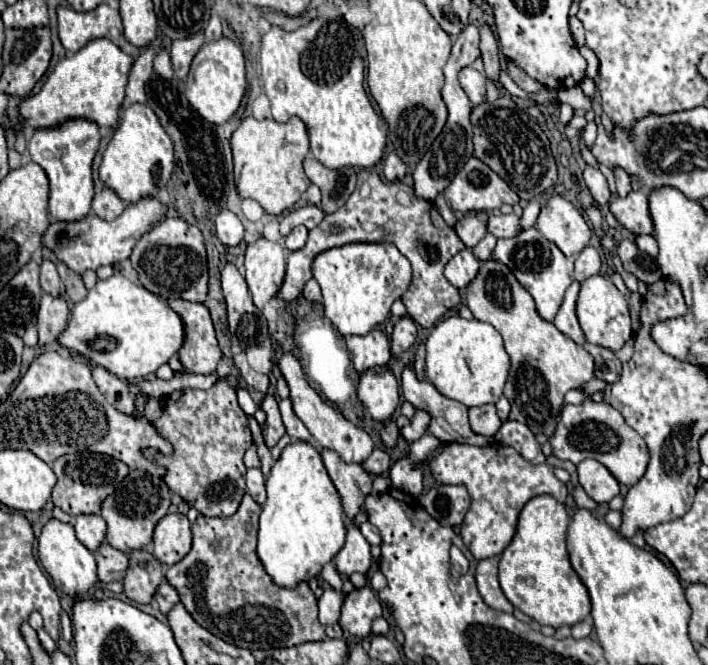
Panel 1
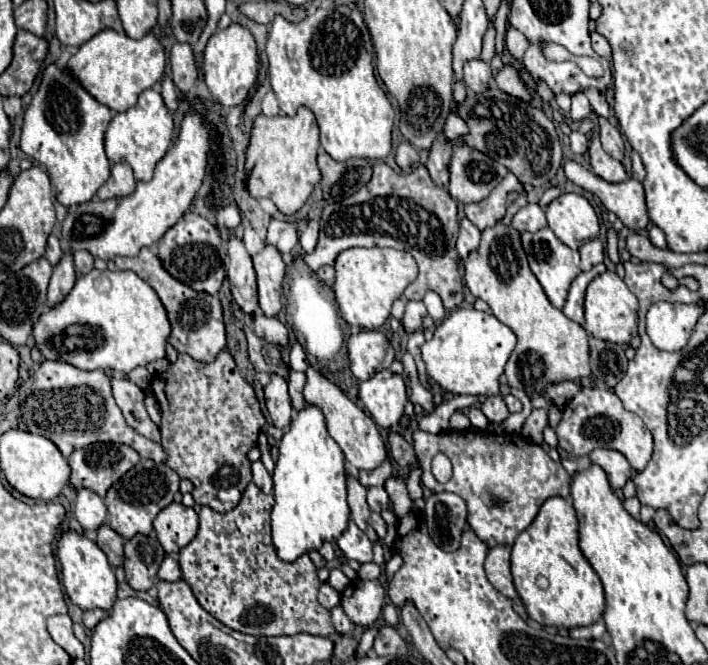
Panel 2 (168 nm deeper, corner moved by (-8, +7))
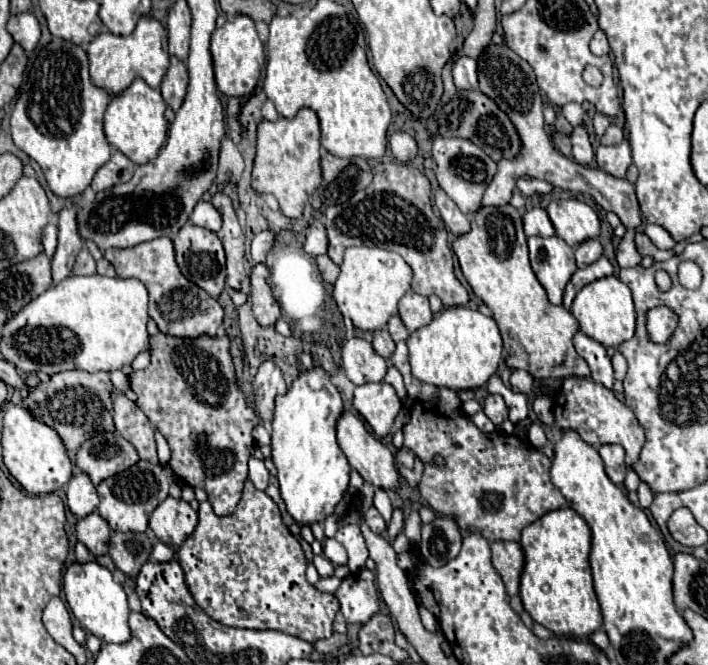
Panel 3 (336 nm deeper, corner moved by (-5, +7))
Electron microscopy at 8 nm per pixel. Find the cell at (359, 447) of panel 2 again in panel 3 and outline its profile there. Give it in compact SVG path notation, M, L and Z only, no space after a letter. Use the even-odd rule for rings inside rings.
M344 413L338 421L336 433L338 433L338 445L344 451L344 455L348 457L350 467L356 469L362 475L362 479L366 479L370 485L380 487L384 491L388 491L388 489L398 491L400 489L400 475L394 465L394 455L388 451L388 447L384 443L380 443L374 435L370 435L366 431L364 421L360 417L356 417L352 413Z

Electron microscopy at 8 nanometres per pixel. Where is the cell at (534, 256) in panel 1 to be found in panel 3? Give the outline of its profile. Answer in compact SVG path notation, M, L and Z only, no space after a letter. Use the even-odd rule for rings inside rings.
M528 237L532 269L552 305L562 305L564 287L576 271L574 251L560 237Z

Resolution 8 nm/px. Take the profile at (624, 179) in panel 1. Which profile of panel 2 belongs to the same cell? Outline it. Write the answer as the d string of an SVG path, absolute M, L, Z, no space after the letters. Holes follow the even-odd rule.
M597 117L597 123L599 123L601 145L603 145L605 153L613 155L613 159L623 163L623 159L625 159L625 145L623 145L621 133L615 127L611 127L611 123L605 117Z

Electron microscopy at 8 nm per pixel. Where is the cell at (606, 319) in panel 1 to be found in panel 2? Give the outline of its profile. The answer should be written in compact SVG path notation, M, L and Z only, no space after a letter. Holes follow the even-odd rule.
M605 271L597 275L585 293L585 331L597 339L627 345L637 333L637 297L627 289L625 281L615 271Z

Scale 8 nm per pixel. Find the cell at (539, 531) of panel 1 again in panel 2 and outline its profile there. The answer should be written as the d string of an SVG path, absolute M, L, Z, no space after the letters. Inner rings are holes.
M549 497L535 521L515 539L511 549L511 573L515 589L533 621L549 627L581 627L601 619L605 611L603 585L589 561L583 557L577 539L577 515L571 503Z

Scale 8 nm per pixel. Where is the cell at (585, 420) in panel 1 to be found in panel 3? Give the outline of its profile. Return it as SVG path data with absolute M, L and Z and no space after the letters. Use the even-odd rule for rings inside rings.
M582 377L564 379L554 415L560 429L576 429L580 437L590 445L604 445L604 443L622 445L626 449L628 467L632 467L638 461L640 449L646 443L644 429L634 417L634 413L622 401L618 401L610 389L602 387L602 383L594 383L592 379L582 379Z

